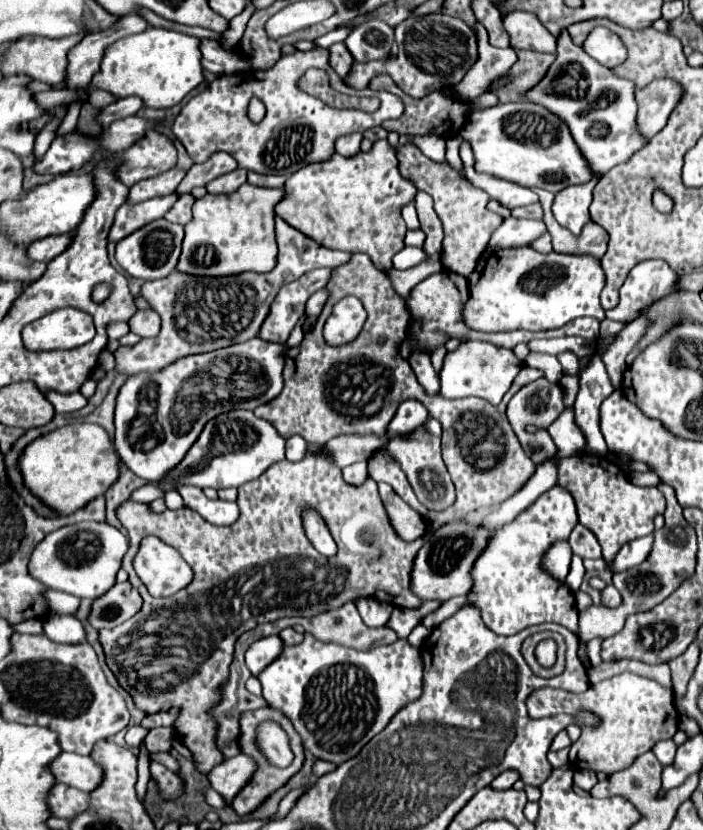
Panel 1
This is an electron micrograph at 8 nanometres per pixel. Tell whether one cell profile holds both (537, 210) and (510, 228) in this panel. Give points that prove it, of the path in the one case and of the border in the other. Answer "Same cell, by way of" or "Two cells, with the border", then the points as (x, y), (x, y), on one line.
Two cells, with the border (511, 216), (515, 218), (543, 220)

